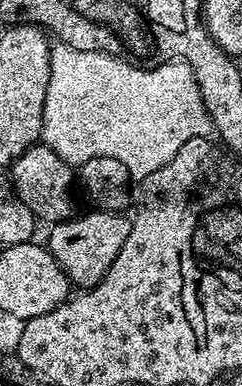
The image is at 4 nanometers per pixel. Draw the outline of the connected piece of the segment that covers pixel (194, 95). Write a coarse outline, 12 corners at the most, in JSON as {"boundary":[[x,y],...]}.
{"boundary":[[49,49],[41,140],[140,178],[209,115],[184,62]]}

